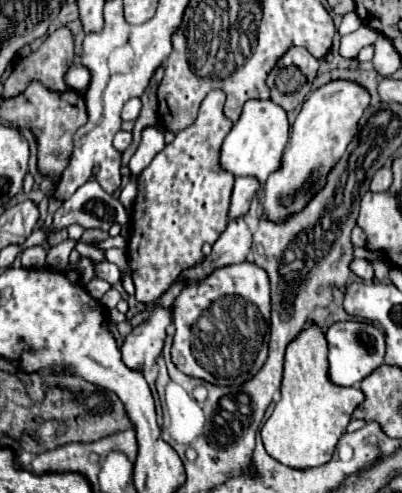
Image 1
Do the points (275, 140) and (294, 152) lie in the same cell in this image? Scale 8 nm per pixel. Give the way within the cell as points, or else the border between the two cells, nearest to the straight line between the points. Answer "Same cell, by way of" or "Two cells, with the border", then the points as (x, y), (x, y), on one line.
Two cells, with the border (262, 188), (270, 174), (280, 169), (283, 151), (289, 140), (291, 126)

